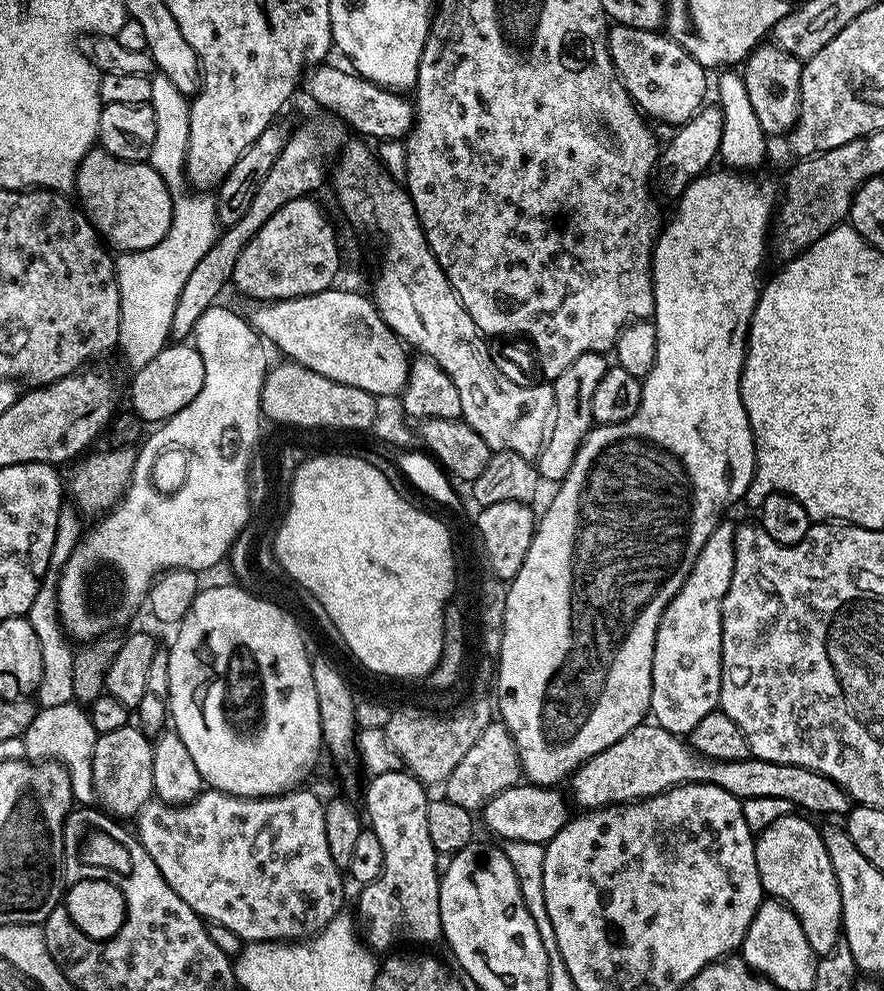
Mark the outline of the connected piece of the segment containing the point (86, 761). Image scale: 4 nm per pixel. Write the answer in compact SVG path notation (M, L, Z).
M75 701L60 706L40 708L32 724L25 731L23 740L27 757L33 761L53 760L61 763L71 774L73 799L82 806L97 801L93 780L93 752L99 733L94 730L91 715Z

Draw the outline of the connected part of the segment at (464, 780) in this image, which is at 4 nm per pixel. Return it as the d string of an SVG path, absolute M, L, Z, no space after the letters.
M494 722L482 730L478 742L470 746L469 752L462 757L462 762L454 766L454 770L442 785L443 799L454 802L457 806L466 806L466 810L475 813L483 809L494 794L502 794L502 790L513 788L521 783L522 773L516 743L512 741L510 730L502 722Z

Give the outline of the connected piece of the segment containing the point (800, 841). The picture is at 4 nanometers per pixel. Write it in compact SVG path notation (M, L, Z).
M793 814L791 816L783 816L778 818L778 822L774 822L774 826L770 826L764 832L759 833L756 836L756 861L758 862L758 878L762 882L765 893L771 899L780 901L781 904L793 912L795 916L802 922L802 934L806 934L806 942L810 942L812 951L816 953L817 957L828 956L836 948L837 944L842 940L842 925L840 923L840 915L842 914L842 898L840 897L840 891L838 890L838 878L834 878L834 866L830 866L830 854L826 854L826 846L824 845L824 837L821 829L815 828L808 819L803 815Z

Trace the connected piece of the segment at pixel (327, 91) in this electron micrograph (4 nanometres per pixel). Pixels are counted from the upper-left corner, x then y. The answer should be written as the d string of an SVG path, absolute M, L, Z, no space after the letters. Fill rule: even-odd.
M316 66L311 69L312 96L324 107L321 109L335 114L341 121L346 122L351 131L353 128L357 132L357 137L373 136L376 140L403 141L412 131L414 104L409 97L408 100L404 97L407 95L391 88L379 88L378 85L356 75L355 71L343 72L340 68L324 67Z

